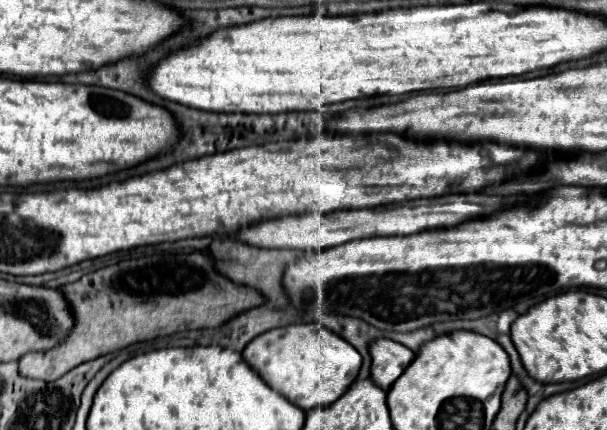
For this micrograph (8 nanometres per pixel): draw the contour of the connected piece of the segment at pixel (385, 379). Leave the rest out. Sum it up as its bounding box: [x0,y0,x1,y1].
[370,338,414,390]

